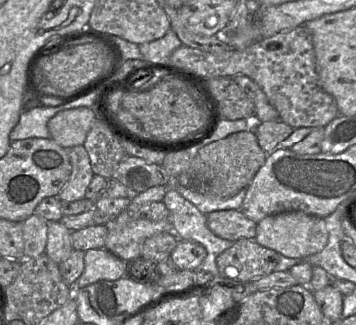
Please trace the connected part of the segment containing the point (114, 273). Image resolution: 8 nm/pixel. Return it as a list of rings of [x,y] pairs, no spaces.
[[[105,248],[89,249],[84,252],[84,271],[69,286],[76,290],[103,280],[118,280],[126,275],[126,262]]]

